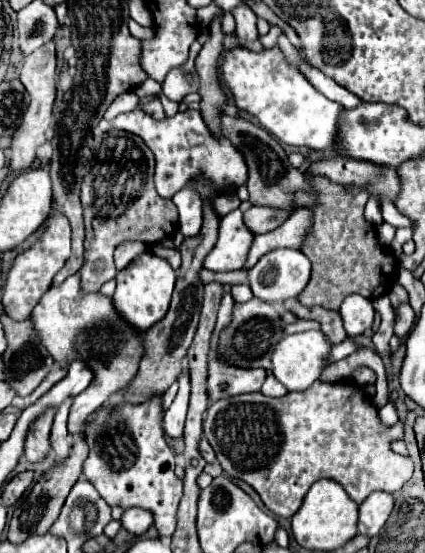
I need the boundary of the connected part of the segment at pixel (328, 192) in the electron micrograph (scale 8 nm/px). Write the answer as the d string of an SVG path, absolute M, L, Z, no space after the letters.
M314 178L312 184L322 198L318 198L318 206L314 208L312 234L302 248L312 262L312 278L298 296L298 302L306 308L322 306L326 310L340 310L342 300L348 294L360 294L370 300L380 298L396 282L396 270L392 252L386 248L384 254L384 250L376 244L374 226L362 216L368 202L366 190L346 190L326 178Z

